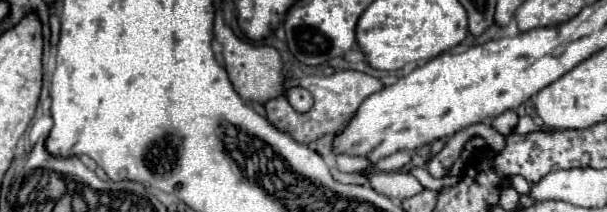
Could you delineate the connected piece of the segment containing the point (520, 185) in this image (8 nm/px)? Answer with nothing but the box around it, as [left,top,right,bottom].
[507,175,531,195]

